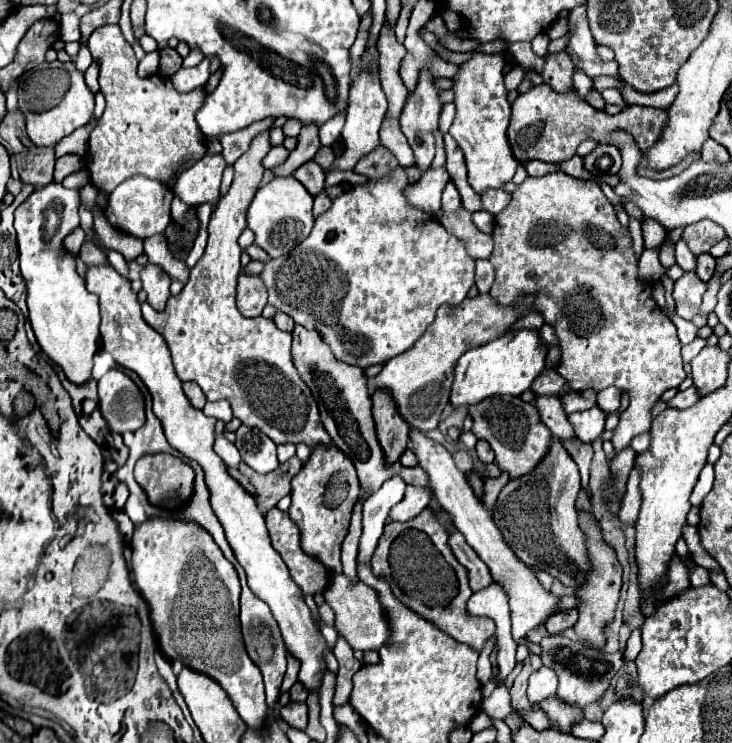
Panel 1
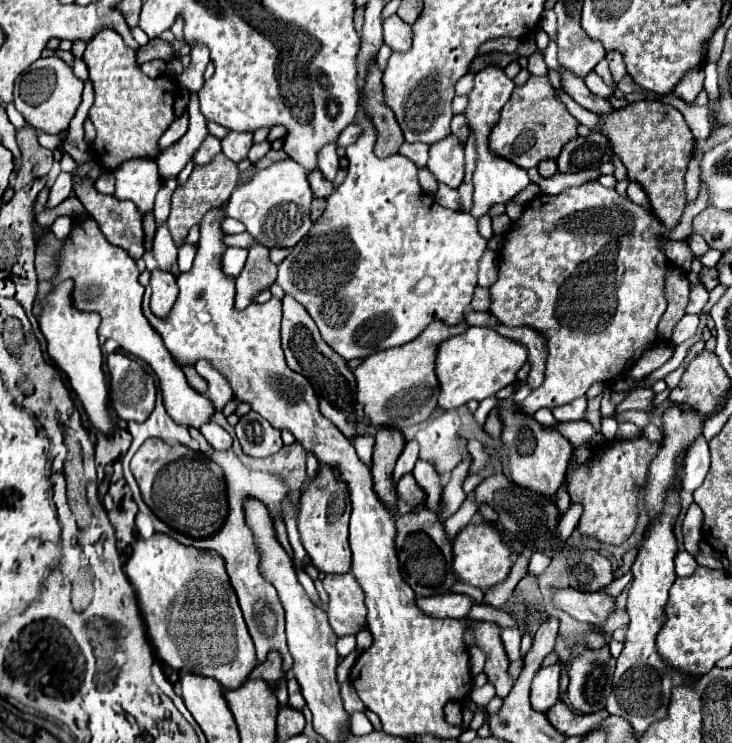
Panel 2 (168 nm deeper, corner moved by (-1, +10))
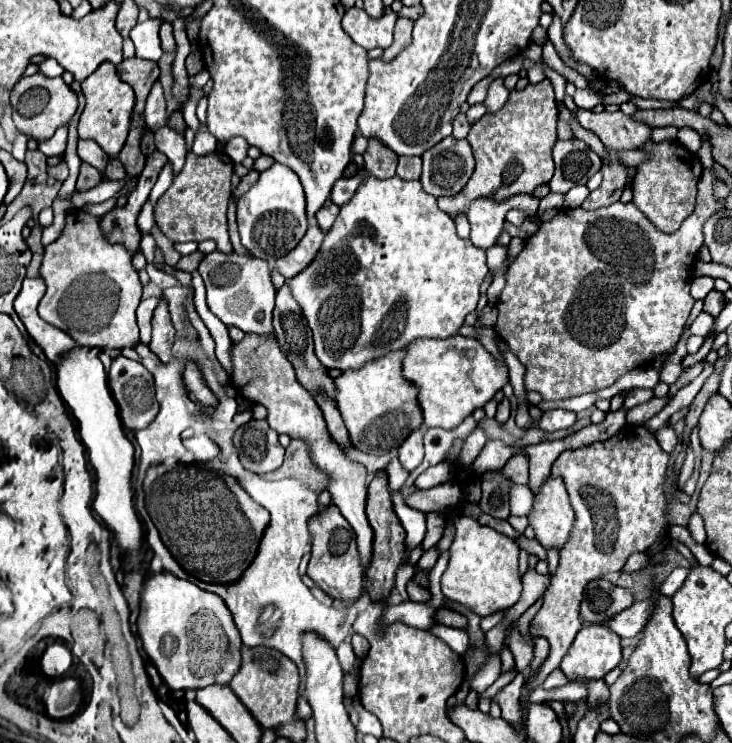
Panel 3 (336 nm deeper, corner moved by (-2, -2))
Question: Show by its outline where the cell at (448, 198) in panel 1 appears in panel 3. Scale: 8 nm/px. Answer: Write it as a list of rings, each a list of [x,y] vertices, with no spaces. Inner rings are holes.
[[[444,138],[422,154],[422,186],[432,196],[456,196],[474,172],[474,156],[468,140]]]

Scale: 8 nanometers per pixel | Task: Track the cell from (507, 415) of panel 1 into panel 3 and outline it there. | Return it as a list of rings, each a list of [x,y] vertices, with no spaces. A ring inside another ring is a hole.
[[[548,478],[544,482],[534,496],[534,508],[528,520],[546,550],[556,548],[560,552],[564,548],[574,528],[574,510],[568,502],[562,478]]]

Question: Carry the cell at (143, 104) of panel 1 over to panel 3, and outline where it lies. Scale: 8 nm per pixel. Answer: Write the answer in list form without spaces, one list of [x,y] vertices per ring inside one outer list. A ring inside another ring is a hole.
[[[104,62],[104,64],[100,64],[100,68],[96,68],[96,72],[92,72],[92,76],[88,76],[82,82],[82,94],[86,98],[86,106],[84,106],[84,112],[80,114],[78,136],[92,138],[96,144],[100,144],[100,148],[108,156],[118,156],[126,142],[128,130],[130,130],[130,116],[132,116],[132,108],[134,108],[134,90],[120,80],[114,64]]]

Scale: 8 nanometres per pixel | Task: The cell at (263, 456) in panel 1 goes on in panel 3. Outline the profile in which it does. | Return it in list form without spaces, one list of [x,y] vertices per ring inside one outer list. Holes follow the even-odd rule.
[[[250,420],[248,424],[242,424],[236,432],[234,432],[234,446],[240,452],[240,462],[246,470],[256,472],[256,474],[266,474],[272,472],[276,468],[280,468],[280,464],[284,462],[284,448],[278,442],[278,434],[268,426],[266,420]]]

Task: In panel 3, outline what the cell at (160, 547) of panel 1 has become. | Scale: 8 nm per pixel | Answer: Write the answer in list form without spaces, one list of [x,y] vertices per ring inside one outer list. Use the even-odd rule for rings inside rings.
[[[168,572],[144,580],[138,634],[144,652],[172,690],[228,684],[240,668],[242,640],[222,598]]]

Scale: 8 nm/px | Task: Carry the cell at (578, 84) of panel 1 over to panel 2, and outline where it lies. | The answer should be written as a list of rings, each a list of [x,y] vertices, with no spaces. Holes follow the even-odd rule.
[[[589,72],[587,76],[585,76],[585,84],[587,84],[587,88],[593,92],[593,94],[597,94],[597,96],[601,96],[601,98],[607,98],[607,96],[611,96],[613,94],[613,90],[603,82],[603,78],[599,76],[599,74],[595,74],[595,72]]]

